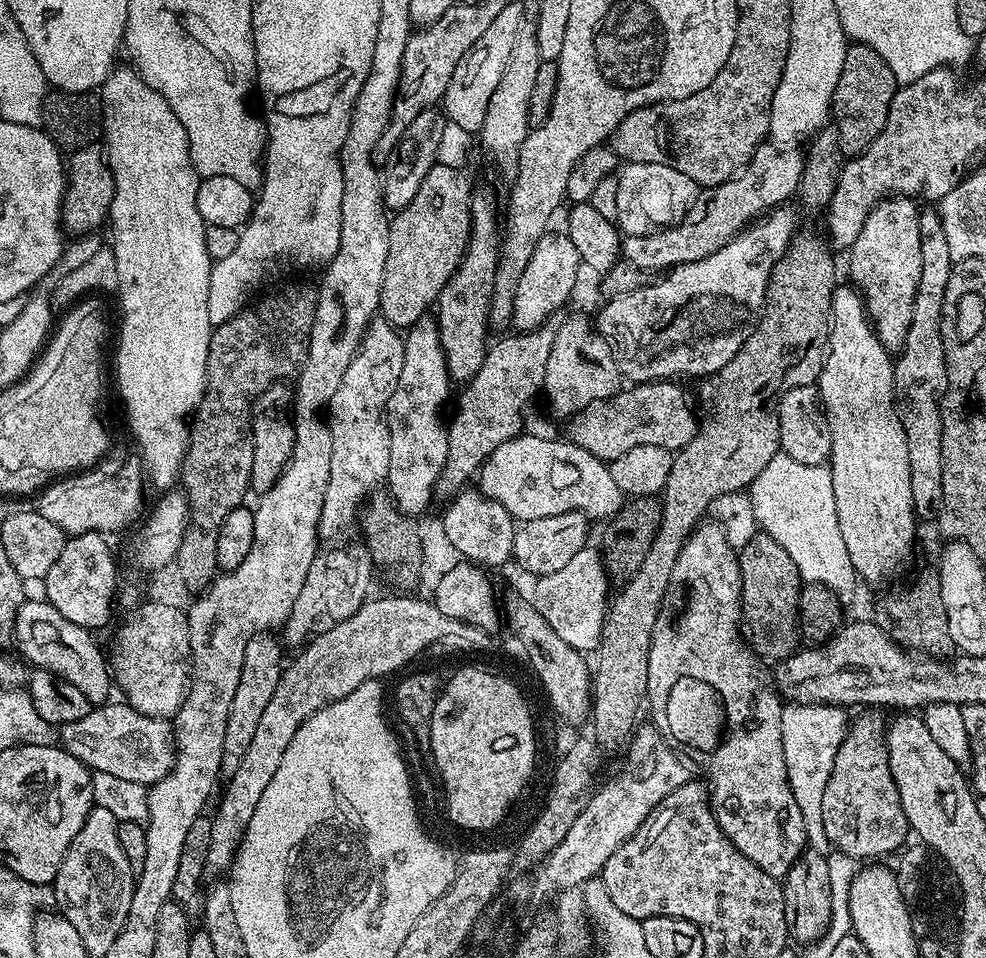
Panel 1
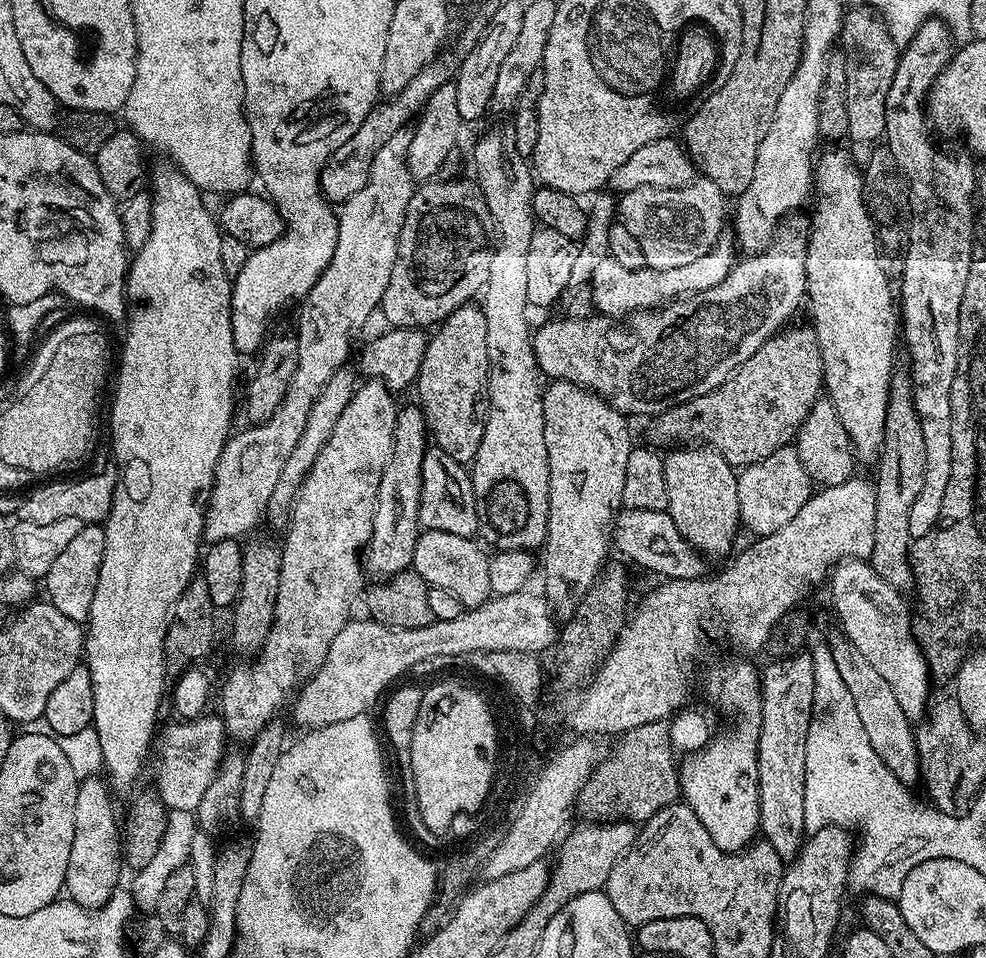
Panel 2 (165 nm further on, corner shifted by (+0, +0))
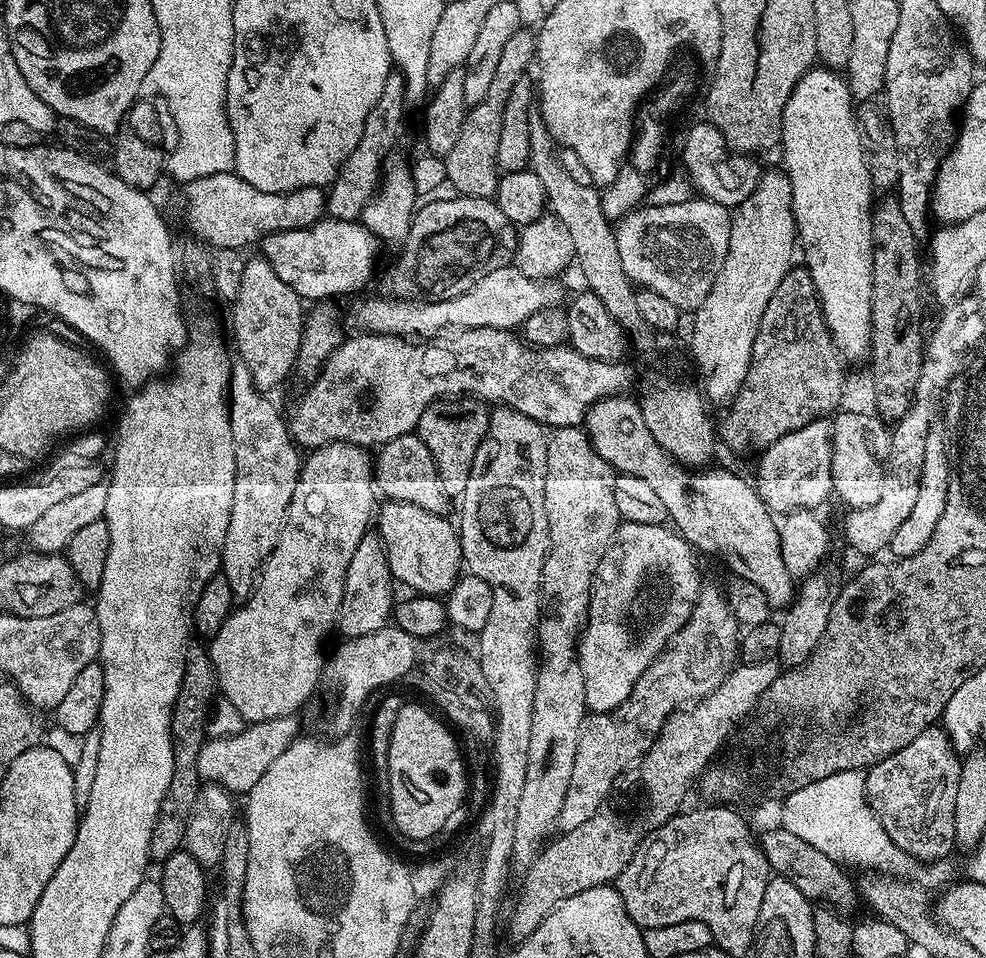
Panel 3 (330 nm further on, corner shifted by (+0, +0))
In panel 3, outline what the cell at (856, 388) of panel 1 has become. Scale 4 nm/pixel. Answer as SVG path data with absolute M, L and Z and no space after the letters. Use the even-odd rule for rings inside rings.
M813 66L798 81L782 114L780 144L784 148L782 170L787 173L792 187L792 213L796 219L798 244L804 248L803 263L810 278L814 278L822 314L832 340L840 349L845 361L860 360L869 355L872 346L872 210L874 187L867 172L866 158L857 124L848 81L839 71Z

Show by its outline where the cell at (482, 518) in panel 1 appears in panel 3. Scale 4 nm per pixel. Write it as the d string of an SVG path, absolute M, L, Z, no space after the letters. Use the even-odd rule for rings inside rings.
M415 434L399 436L379 445L377 452L380 453L375 453L374 456L374 484L381 497L410 502L439 516L449 511L447 508L450 498L442 490L434 460L430 458L430 450L426 450L426 442L422 442L419 436Z

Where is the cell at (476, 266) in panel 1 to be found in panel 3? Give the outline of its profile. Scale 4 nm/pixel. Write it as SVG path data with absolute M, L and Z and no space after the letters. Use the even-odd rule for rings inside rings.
M441 398L418 418L415 435L426 442L438 482L449 498L460 498L466 489L474 466L474 454L478 454L478 446L482 446L482 438L488 432L489 415L489 405L475 398Z

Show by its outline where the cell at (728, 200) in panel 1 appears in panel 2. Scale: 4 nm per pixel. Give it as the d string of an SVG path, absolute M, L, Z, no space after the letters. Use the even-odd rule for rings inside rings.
M721 235L709 252L702 254L702 258L694 258L687 266L678 266L670 270L649 268L626 270L626 266L616 262L612 256L606 257L604 262L595 268L592 285L592 306L599 315L613 318L627 318L637 312L656 310L661 306L686 296L693 296L695 292L710 290L730 274L730 270L737 263L738 248L733 237Z

